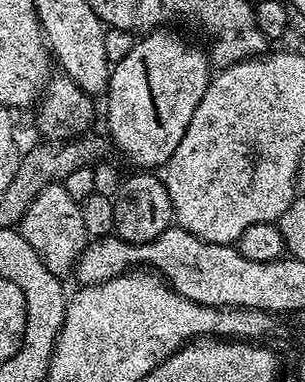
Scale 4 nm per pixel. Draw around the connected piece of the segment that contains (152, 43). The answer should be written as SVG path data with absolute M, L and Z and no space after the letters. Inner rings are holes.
M152 31L136 40L129 55L114 62L105 90L106 132L112 146L118 152L120 149L139 171L155 171L166 166L213 76L213 66L204 50L202 53L197 46L183 41L179 33L163 32Z

